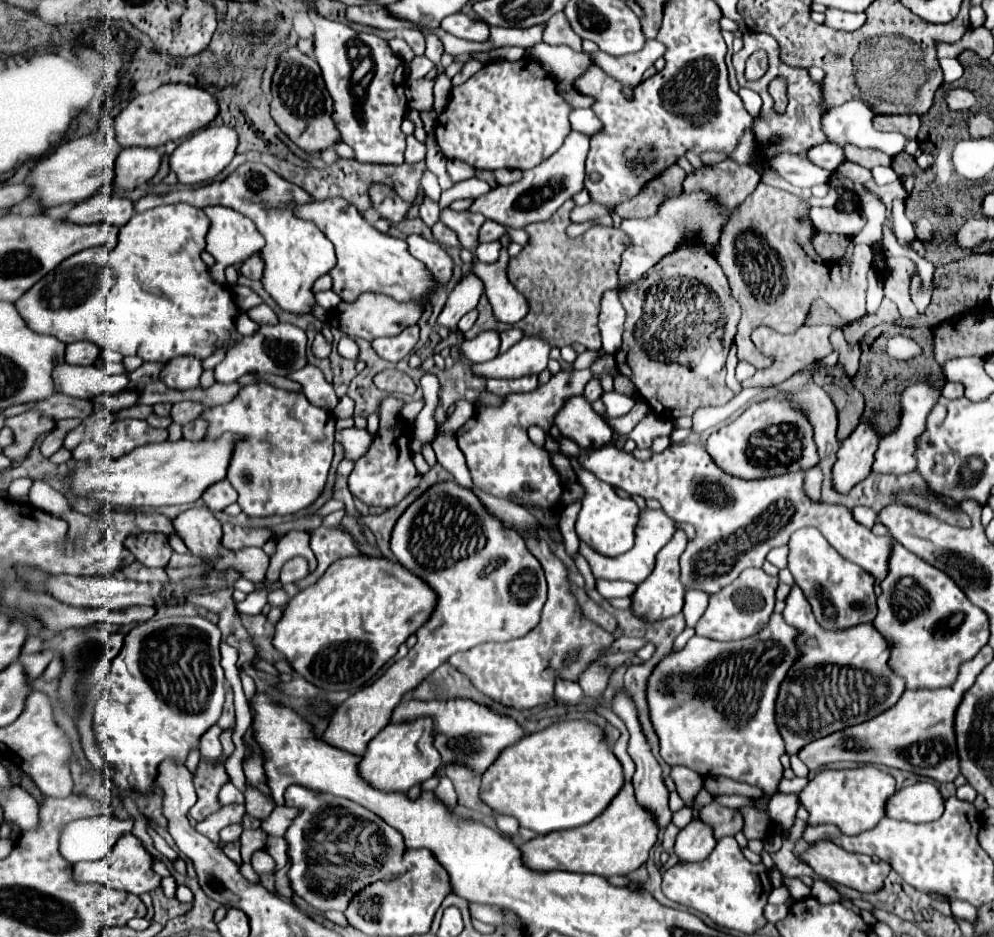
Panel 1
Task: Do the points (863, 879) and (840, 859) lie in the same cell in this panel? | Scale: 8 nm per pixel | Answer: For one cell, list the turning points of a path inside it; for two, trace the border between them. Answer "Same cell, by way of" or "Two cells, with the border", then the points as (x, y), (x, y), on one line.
Same cell, by way of (855, 866)

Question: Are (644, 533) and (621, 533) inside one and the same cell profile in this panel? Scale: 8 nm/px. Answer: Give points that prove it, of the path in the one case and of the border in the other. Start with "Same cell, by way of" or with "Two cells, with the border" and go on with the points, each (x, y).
Two cells, with the border (580, 542), (586, 543), (597, 553), (608, 558), (618, 557), (626, 553), (635, 544), (634, 530), (639, 520), (638, 514), (640, 510)

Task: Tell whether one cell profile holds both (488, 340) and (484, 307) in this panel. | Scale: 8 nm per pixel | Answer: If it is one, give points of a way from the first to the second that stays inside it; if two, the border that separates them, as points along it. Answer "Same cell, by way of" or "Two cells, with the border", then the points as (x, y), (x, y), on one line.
Two cells, with the border (464, 340), (474, 339), (480, 332), (489, 329), (496, 329), (500, 332)

